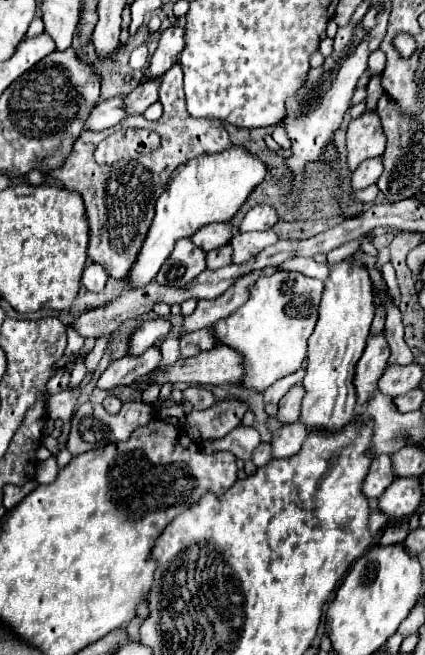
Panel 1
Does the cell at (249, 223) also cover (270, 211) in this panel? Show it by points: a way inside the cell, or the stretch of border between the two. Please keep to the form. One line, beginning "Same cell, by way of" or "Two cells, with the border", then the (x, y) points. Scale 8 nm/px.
Same cell, by way of (260, 219)

